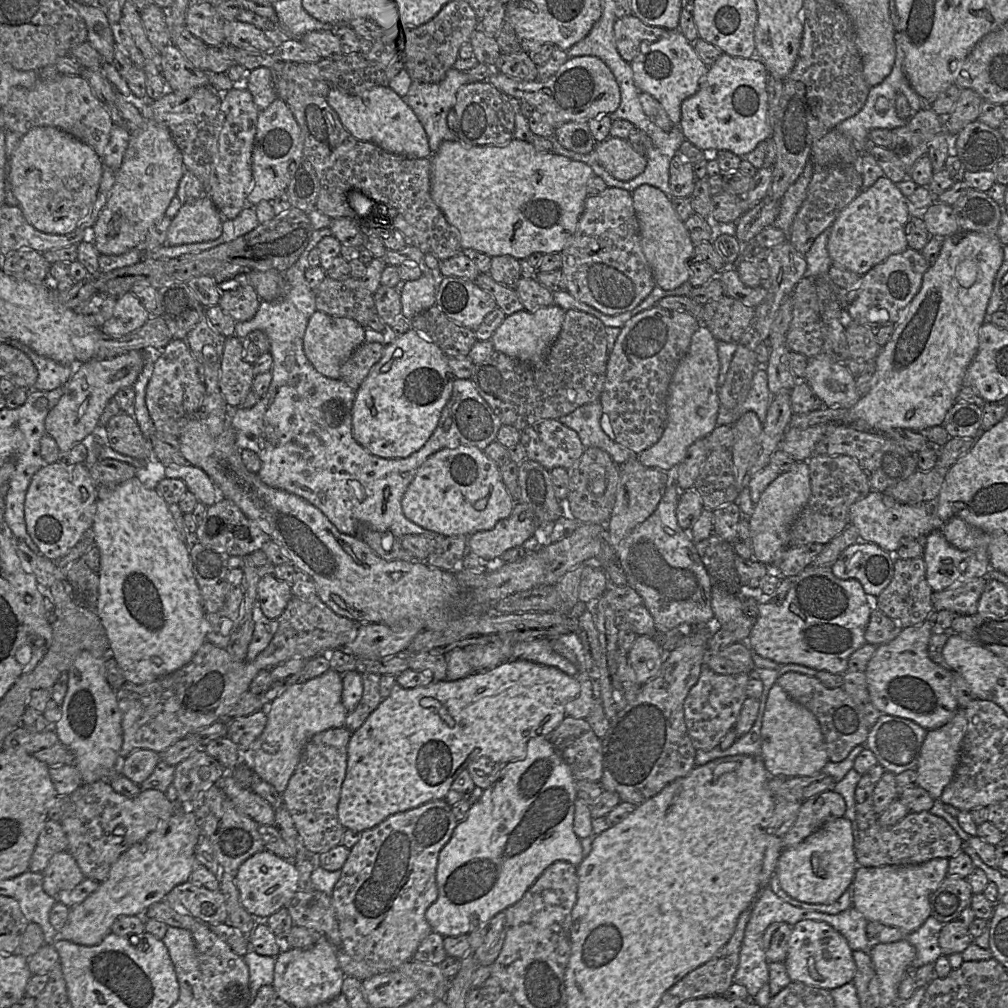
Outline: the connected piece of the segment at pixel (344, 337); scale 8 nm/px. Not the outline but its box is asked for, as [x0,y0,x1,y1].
[304,310,365,380]

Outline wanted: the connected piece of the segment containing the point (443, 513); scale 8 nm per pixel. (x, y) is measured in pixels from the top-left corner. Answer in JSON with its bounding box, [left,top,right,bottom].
[401,446,515,538]

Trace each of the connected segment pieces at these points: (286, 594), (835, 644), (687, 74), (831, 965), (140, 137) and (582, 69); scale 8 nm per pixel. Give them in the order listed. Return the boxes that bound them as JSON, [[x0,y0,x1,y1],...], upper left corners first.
[[256,575,291,620],[746,564,875,675],[630,29,709,125],[784,920,856,990],[90,119,184,255],[488,56,620,129]]

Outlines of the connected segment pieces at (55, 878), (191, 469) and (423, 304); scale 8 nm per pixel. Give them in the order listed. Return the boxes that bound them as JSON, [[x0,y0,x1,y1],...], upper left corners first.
[[41,851,85,898],[165,464,219,507],[400,274,435,322]]

